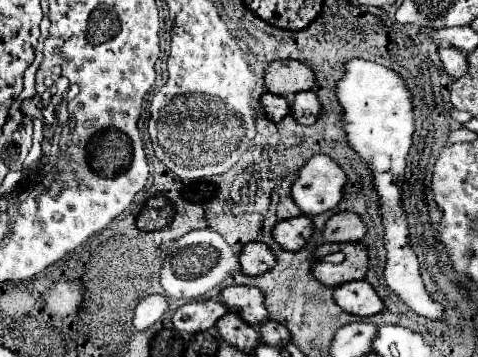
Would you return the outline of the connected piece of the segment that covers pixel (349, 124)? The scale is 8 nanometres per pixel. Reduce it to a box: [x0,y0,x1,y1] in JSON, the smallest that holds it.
[335,59,441,319]

